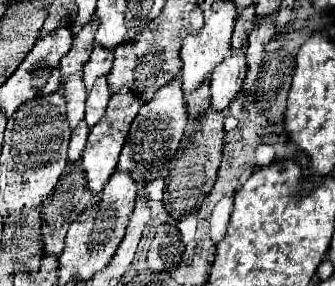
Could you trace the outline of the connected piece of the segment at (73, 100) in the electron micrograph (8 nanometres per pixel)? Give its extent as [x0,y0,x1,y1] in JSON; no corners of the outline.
[63,71,87,127]

